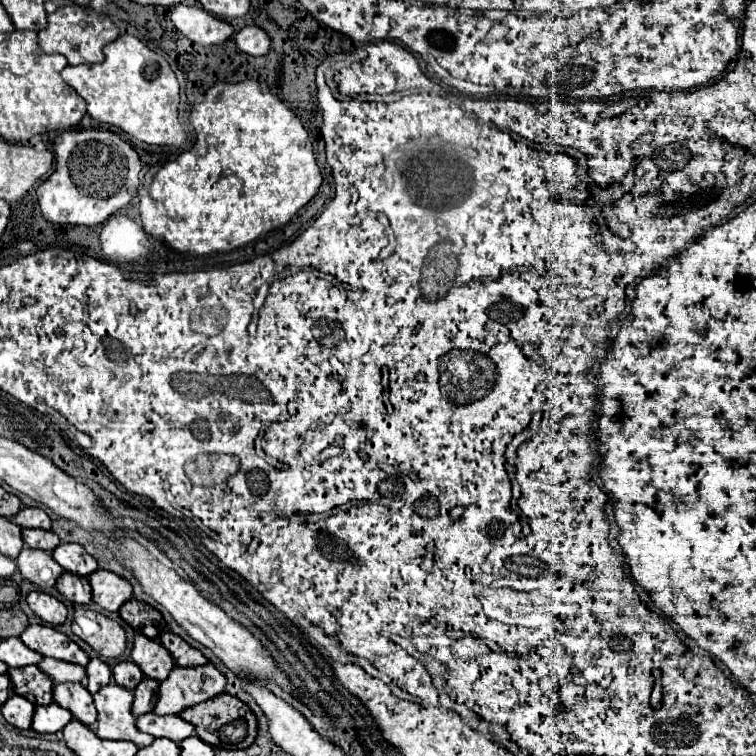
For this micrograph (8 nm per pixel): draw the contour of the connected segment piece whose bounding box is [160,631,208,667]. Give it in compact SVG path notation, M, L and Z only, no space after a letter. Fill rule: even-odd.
M170 631L160 633L160 643L162 643L162 647L168 649L168 653L172 655L172 659L178 667L198 667L198 665L208 663L208 659L200 651L192 649L184 639L180 639L178 635L174 635Z

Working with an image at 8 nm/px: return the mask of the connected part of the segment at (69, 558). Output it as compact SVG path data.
M60 543L52 551L52 559L68 573L88 577L94 569L98 569L98 563L92 555L88 555L78 543Z

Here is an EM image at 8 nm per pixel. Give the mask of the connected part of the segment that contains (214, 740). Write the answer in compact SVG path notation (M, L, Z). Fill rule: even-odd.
M222 693L222 695L216 695L214 699L210 701L204 701L204 703L198 703L194 707L188 707L186 711L180 713L180 717L188 723L194 725L194 731L196 735L212 745L214 749L246 749L254 743L256 739L256 733L258 733L258 727L256 727L256 717L254 713L248 709L248 705L244 705L240 699L228 695L228 693Z

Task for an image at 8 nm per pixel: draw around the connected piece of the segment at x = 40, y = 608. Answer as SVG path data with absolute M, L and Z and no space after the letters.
M32 591L32 593L28 593L26 603L42 621L46 621L50 625L60 625L66 621L66 615L68 615L66 605L48 593Z

